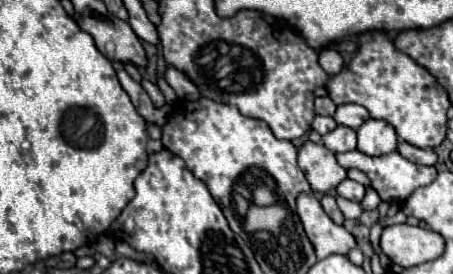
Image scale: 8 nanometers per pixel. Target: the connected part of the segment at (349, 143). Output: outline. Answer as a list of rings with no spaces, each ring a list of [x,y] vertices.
[[[337,126],[335,130],[327,132],[323,136],[323,144],[331,150],[331,152],[347,152],[347,150],[355,150],[357,144],[357,134],[355,130],[347,128],[347,126]]]

